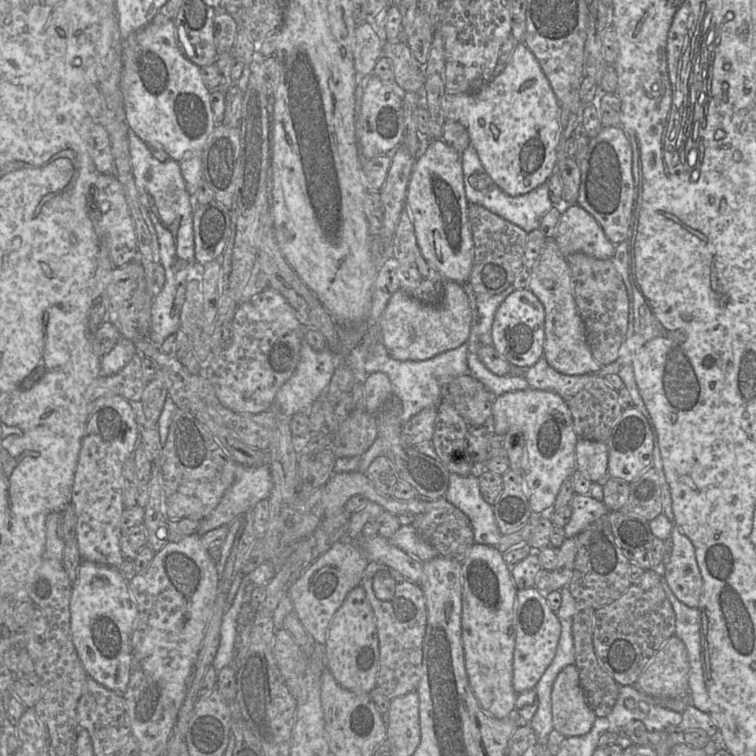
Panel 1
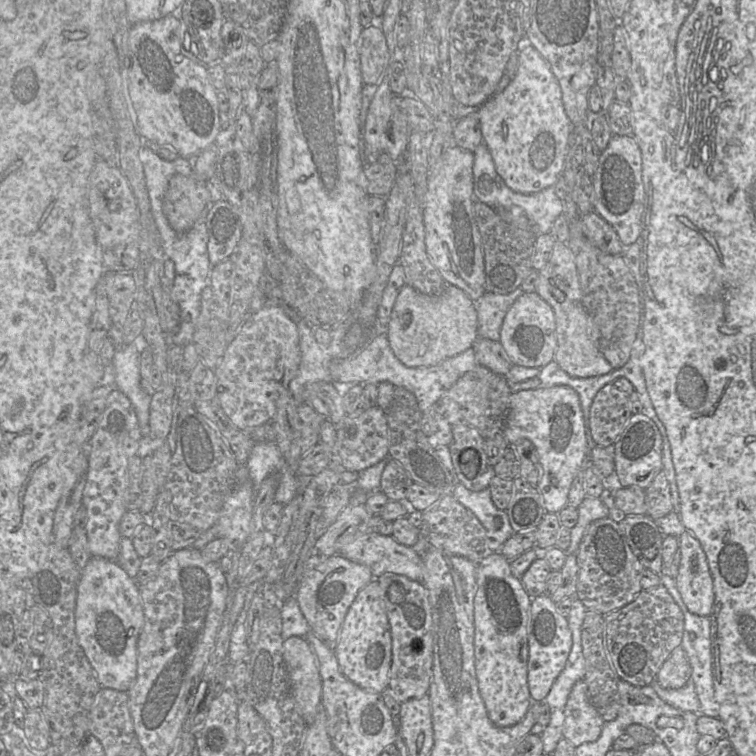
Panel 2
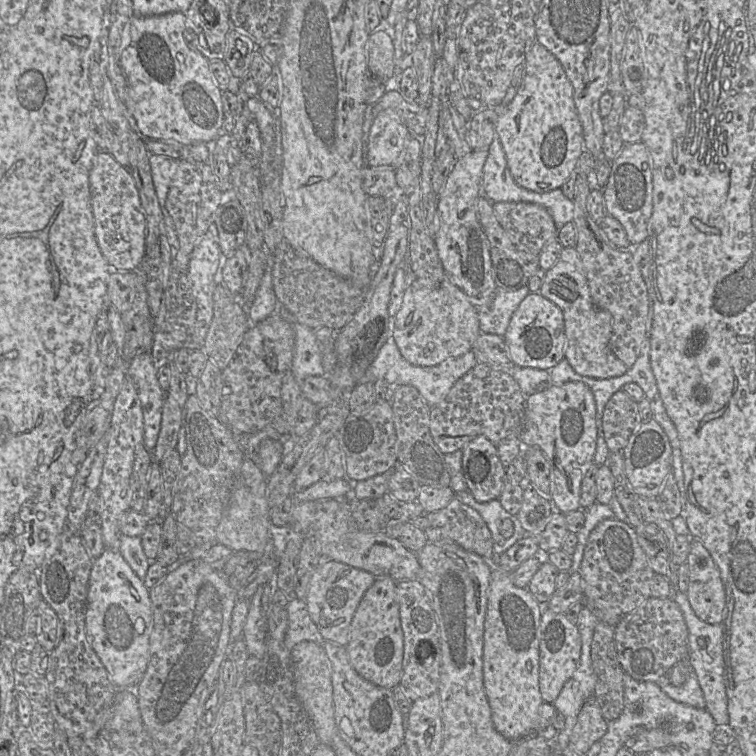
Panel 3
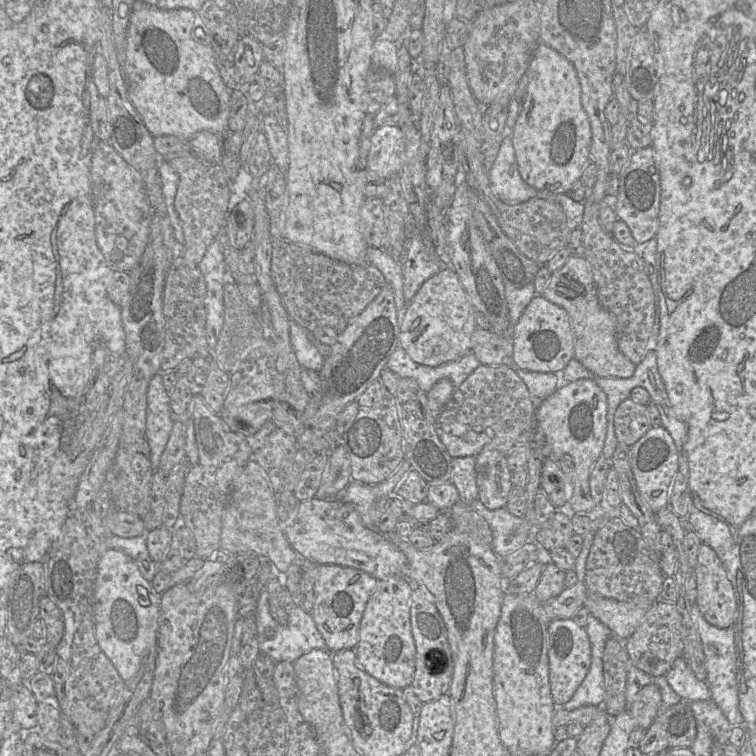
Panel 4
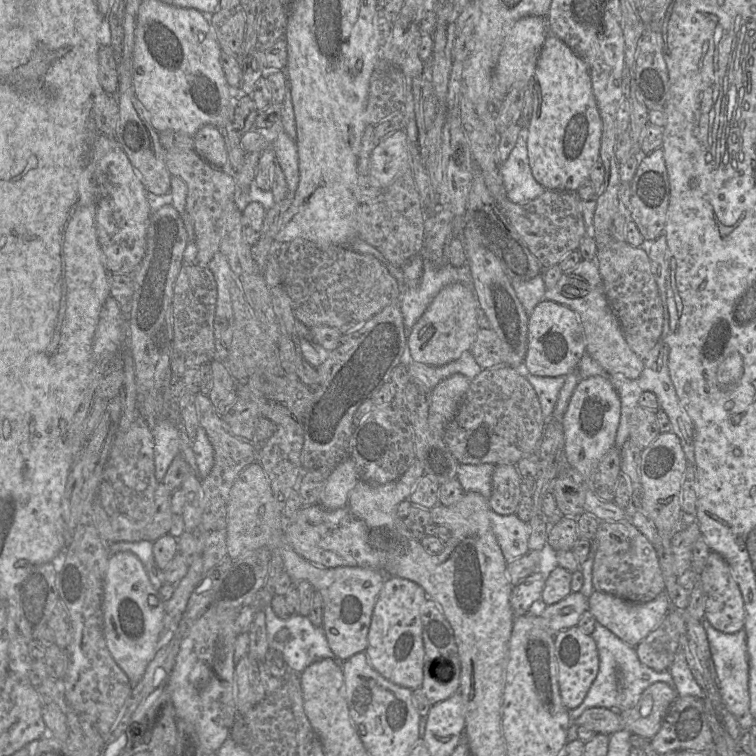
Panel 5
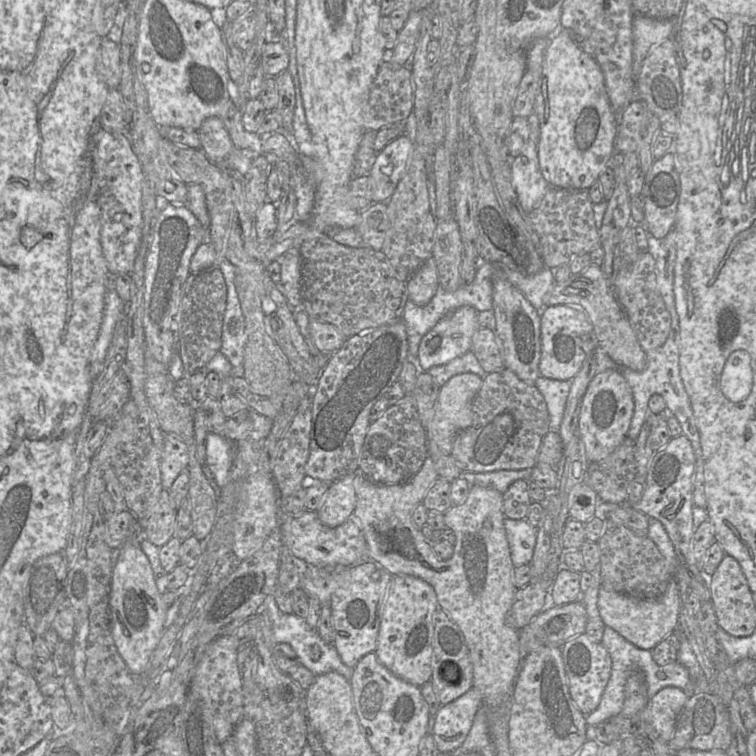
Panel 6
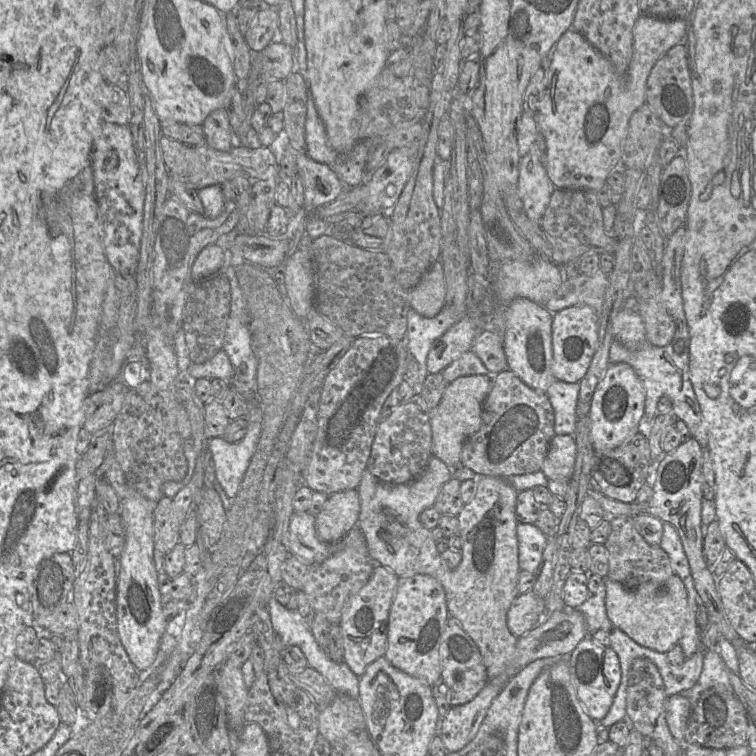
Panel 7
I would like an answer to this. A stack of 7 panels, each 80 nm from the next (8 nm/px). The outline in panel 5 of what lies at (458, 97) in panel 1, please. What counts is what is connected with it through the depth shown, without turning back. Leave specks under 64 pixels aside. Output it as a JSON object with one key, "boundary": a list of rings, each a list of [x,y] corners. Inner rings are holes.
{"boundary":[[[548,35],[539,52],[532,80],[533,110],[526,136],[532,175],[545,190],[575,192],[588,180],[591,169],[601,164],[602,121],[591,91],[588,68],[562,40]]]}

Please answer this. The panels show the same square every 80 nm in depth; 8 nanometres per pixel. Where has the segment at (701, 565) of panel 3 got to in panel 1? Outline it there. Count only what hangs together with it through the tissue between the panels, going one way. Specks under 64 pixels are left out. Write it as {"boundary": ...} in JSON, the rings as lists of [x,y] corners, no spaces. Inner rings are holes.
{"boundary":[[[674,526],[669,543],[671,552],[662,575],[678,600],[690,608],[697,609],[703,579],[694,545],[678,526]]]}

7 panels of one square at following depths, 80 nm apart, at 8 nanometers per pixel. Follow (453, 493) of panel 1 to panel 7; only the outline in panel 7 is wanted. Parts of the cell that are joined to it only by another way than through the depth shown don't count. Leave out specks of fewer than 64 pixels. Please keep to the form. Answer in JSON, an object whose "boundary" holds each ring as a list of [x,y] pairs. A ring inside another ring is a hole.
{"boundary":[[[518,523],[518,560],[521,570],[536,574],[542,564],[548,537],[533,524]]]}

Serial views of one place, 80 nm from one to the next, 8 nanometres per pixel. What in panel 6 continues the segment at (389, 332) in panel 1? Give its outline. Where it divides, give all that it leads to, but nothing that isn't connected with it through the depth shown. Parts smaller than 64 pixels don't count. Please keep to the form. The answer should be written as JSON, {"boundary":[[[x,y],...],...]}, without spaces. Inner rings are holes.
{"boundary":[[[471,306],[459,307],[423,336],[418,350],[423,370],[445,364],[471,350],[472,337],[480,328],[477,313]]]}

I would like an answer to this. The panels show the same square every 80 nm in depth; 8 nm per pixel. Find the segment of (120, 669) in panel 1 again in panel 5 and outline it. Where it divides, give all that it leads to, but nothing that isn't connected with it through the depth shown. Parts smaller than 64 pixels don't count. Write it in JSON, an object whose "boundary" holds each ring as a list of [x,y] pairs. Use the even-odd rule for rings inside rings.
{"boundary":[[[130,551],[110,554],[102,601],[103,630],[107,647],[132,684],[145,674],[155,647],[165,630],[165,604],[153,587],[141,560]]]}

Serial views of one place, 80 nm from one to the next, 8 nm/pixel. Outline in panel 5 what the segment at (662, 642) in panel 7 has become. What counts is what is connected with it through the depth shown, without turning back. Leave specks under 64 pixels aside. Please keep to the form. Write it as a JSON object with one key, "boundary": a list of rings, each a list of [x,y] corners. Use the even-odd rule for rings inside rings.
{"boundary":[[[595,590],[587,600],[588,611],[596,621],[633,647],[637,646],[651,631],[656,629],[672,609],[665,590],[655,599],[644,603],[628,602],[614,595]]]}

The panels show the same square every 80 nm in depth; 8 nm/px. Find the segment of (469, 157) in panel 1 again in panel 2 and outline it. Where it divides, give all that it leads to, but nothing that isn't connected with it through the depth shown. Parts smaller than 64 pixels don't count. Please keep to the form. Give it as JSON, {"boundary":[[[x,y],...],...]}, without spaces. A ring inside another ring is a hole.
{"boundary":[[[485,144],[478,146],[473,153],[473,193],[475,199],[495,210],[524,213],[530,222],[532,232],[535,234],[549,234],[554,220],[562,215],[565,209],[565,202],[557,197],[554,188],[548,187],[531,194],[515,192],[505,184],[497,173],[493,158]]]}

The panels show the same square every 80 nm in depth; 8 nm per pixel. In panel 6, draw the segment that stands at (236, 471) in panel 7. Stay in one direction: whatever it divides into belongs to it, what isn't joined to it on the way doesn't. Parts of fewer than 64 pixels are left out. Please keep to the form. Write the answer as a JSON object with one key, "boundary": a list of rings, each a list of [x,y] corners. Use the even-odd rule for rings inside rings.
{"boundary":[[[208,433],[206,436],[206,464],[220,488],[230,480],[238,443],[222,435]]]}

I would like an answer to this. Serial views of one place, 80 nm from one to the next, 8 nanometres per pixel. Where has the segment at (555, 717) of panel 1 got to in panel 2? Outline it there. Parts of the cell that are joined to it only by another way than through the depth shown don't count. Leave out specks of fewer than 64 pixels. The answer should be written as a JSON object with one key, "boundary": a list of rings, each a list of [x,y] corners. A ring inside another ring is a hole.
{"boundary":[[[584,680],[573,686],[564,715],[563,736],[574,747],[595,741],[600,736],[604,720],[592,704]]]}

